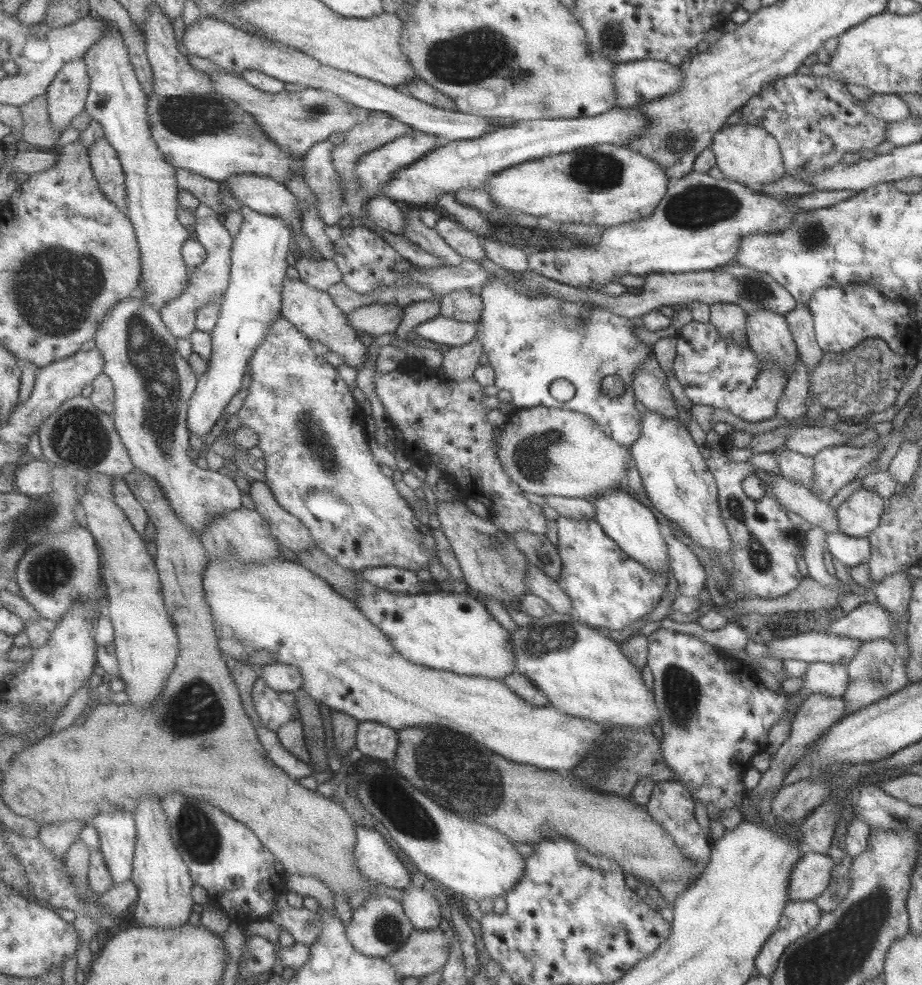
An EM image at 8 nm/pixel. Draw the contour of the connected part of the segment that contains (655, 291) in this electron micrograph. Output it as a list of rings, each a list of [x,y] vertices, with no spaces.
[[[734,264],[733,266],[721,265],[713,270],[701,270],[697,272],[671,272],[645,274],[644,283],[639,294],[621,293],[618,296],[608,296],[607,294],[591,291],[591,289],[577,288],[569,284],[557,282],[552,278],[547,278],[539,272],[530,269],[523,275],[523,282],[527,288],[533,290],[543,290],[543,294],[551,294],[554,298],[566,302],[588,303],[589,307],[604,307],[612,314],[633,320],[636,317],[643,317],[649,312],[658,310],[661,306],[673,308],[674,305],[705,303],[733,303],[739,306],[743,312],[749,314],[756,310],[769,310],[781,316],[790,312],[795,306],[796,301],[791,294],[785,290],[783,285],[777,283],[768,274],[757,272]]]

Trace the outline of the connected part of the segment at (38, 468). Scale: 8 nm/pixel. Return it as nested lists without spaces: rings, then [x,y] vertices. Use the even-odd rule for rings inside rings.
[[[37,459],[19,465],[16,473],[16,484],[21,494],[41,496],[53,491],[53,470],[47,462]]]

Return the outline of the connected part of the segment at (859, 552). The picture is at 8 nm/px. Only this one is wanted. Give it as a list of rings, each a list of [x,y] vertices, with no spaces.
[[[838,530],[826,535],[826,550],[849,569],[870,557],[868,537],[855,538]]]

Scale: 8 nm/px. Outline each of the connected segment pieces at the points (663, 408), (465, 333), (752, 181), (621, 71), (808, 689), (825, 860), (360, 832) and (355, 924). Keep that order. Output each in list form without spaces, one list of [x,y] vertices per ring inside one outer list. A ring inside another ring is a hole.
[[[653,355],[645,358],[644,365],[636,370],[635,377],[632,378],[632,389],[637,400],[649,411],[669,419],[678,419],[674,398],[666,382],[666,374]]]
[[[439,314],[419,324],[413,333],[439,346],[450,345],[453,348],[469,345],[478,334],[478,326],[474,322],[461,322]]]
[[[741,120],[733,125],[723,125],[713,135],[709,148],[714,154],[715,166],[724,178],[746,187],[762,186],[776,181],[785,174],[779,145],[761,126],[751,125]]]
[[[644,59],[616,63],[616,106],[633,108],[677,91],[683,68],[661,60]]]
[[[810,662],[805,674],[800,676],[802,688],[793,694],[792,702],[799,706],[811,693],[842,696],[848,685],[846,666],[831,662]]]
[[[804,849],[789,873],[789,900],[813,900],[821,894],[831,879],[838,855],[820,854]]]
[[[357,827],[356,845],[357,867],[365,878],[391,888],[407,889],[411,874],[397,852],[389,846],[381,830]]]
[[[377,894],[367,898],[359,908],[353,910],[353,918],[348,926],[348,937],[361,953],[386,959],[397,950],[401,950],[415,930],[413,922],[406,914],[403,901]]]

